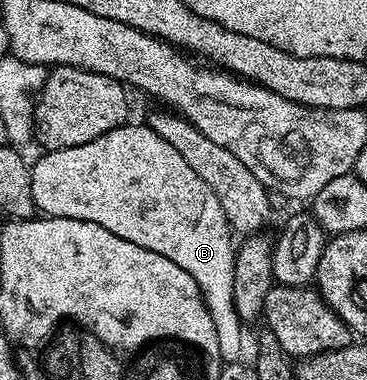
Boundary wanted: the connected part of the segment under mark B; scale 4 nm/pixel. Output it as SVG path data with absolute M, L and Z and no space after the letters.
M122 123L115 130L98 134L94 140L83 140L79 146L42 151L42 156L31 164L31 194L34 195L36 211L47 216L95 222L103 226L103 230L111 230L111 234L119 234L119 238L127 238L127 242L135 242L135 246L155 250L155 254L171 258L175 266L183 266L183 270L187 270L187 274L191 274L201 287L205 308L211 314L211 322L215 322L222 361L240 361L243 322L233 308L237 254L235 236L224 216L223 207L211 188L187 166L186 159L170 143L165 142L147 123L133 123Z

